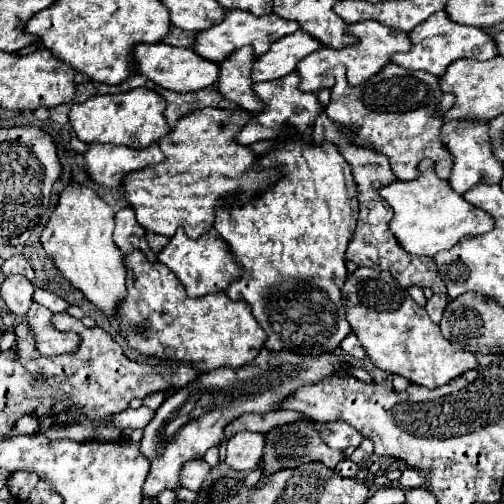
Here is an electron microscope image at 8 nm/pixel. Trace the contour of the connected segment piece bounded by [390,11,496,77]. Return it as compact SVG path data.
M438 11L438 13L430 15L422 25L416 25L408 33L408 37L410 37L410 49L406 53L394 53L394 57L390 57L390 61L404 69L426 71L426 73L432 73L438 77L456 59L466 57L466 59L486 61L496 55L496 43L480 27L466 27L466 25L454 23L448 19L448 15L444 11Z

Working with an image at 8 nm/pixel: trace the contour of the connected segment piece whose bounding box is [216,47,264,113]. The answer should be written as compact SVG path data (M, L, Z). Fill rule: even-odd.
M250 47L238 49L238 53L232 53L230 57L226 57L226 61L218 63L220 73L216 81L216 89L218 93L222 93L222 97L250 113L258 113L264 107L264 103L258 101L258 97L254 97L256 93L252 91L254 83L250 79L250 73L254 59L256 55Z

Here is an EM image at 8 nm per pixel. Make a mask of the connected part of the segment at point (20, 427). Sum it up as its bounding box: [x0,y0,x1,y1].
[14,415,40,435]

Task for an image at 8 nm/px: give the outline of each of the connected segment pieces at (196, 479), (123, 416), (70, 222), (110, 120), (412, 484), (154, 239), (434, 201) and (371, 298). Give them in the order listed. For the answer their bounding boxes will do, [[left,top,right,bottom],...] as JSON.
[[182,459,210,491],[112,407,154,429],[42,183,126,319],[70,87,170,149],[400,469,426,489],[146,233,170,255],[378,159,494,257],[342,267,476,389]]

